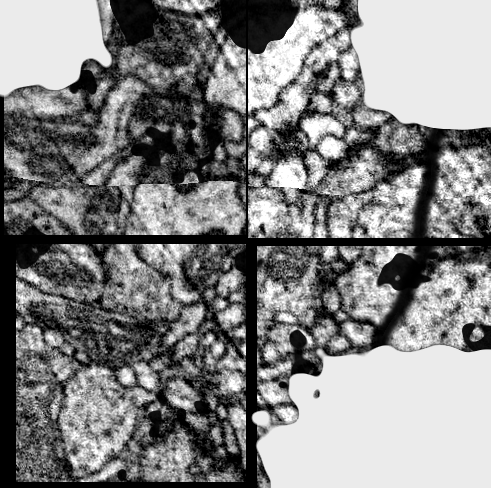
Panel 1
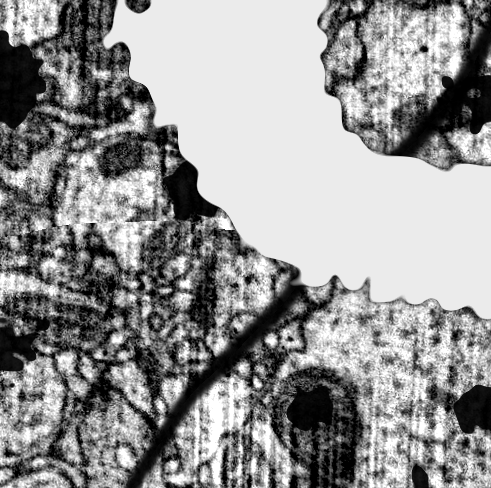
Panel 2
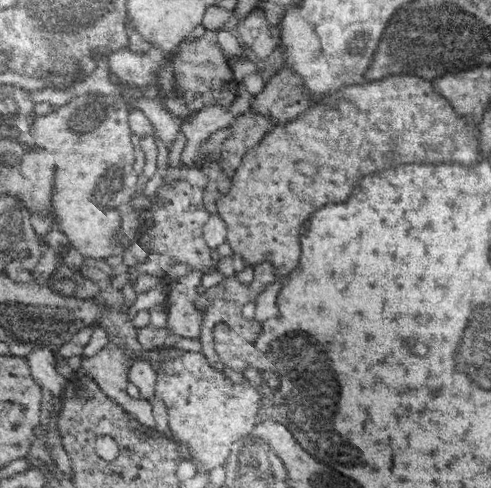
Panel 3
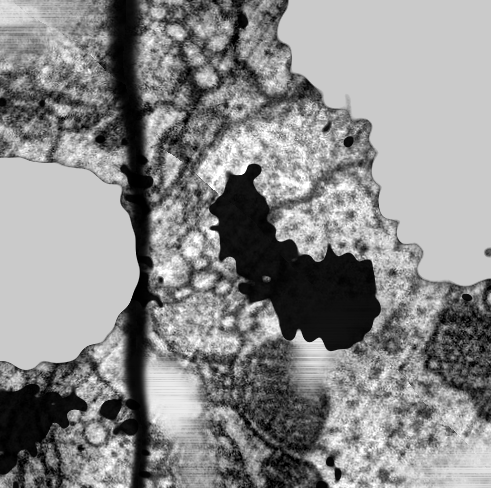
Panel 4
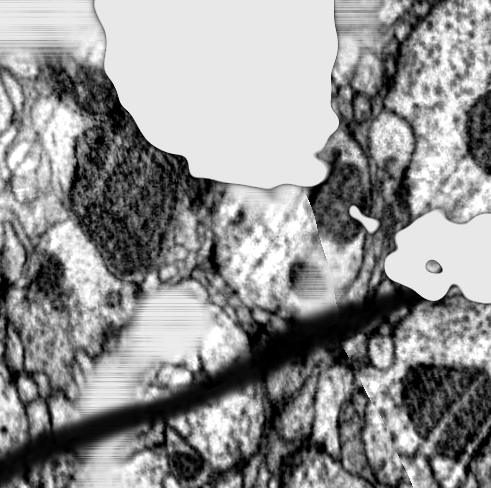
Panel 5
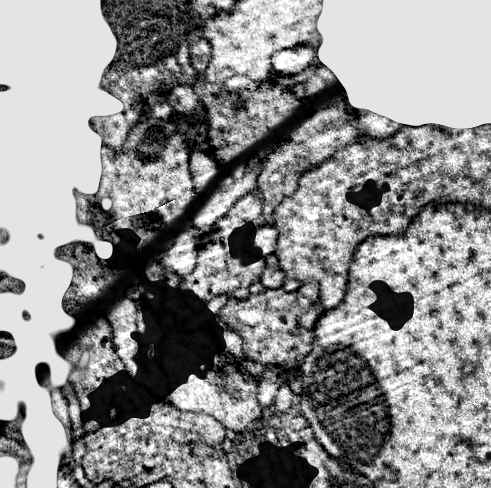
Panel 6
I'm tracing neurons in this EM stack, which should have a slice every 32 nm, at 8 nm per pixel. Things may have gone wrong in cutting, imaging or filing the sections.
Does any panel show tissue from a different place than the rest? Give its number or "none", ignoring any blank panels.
5

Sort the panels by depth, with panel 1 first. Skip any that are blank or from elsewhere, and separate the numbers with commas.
1, 2, 3, 4, 6

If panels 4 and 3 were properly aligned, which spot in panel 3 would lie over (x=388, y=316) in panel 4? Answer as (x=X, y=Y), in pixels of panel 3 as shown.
(x=418, y=319)

